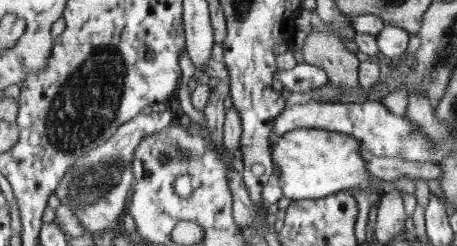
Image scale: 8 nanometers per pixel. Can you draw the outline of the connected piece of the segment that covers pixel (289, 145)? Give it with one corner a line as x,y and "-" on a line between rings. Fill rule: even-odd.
298,128
286,132
271,145
274,164
280,168
278,186
290,201
323,199
349,188
369,191
371,176
361,156
361,141
354,136
322,128

